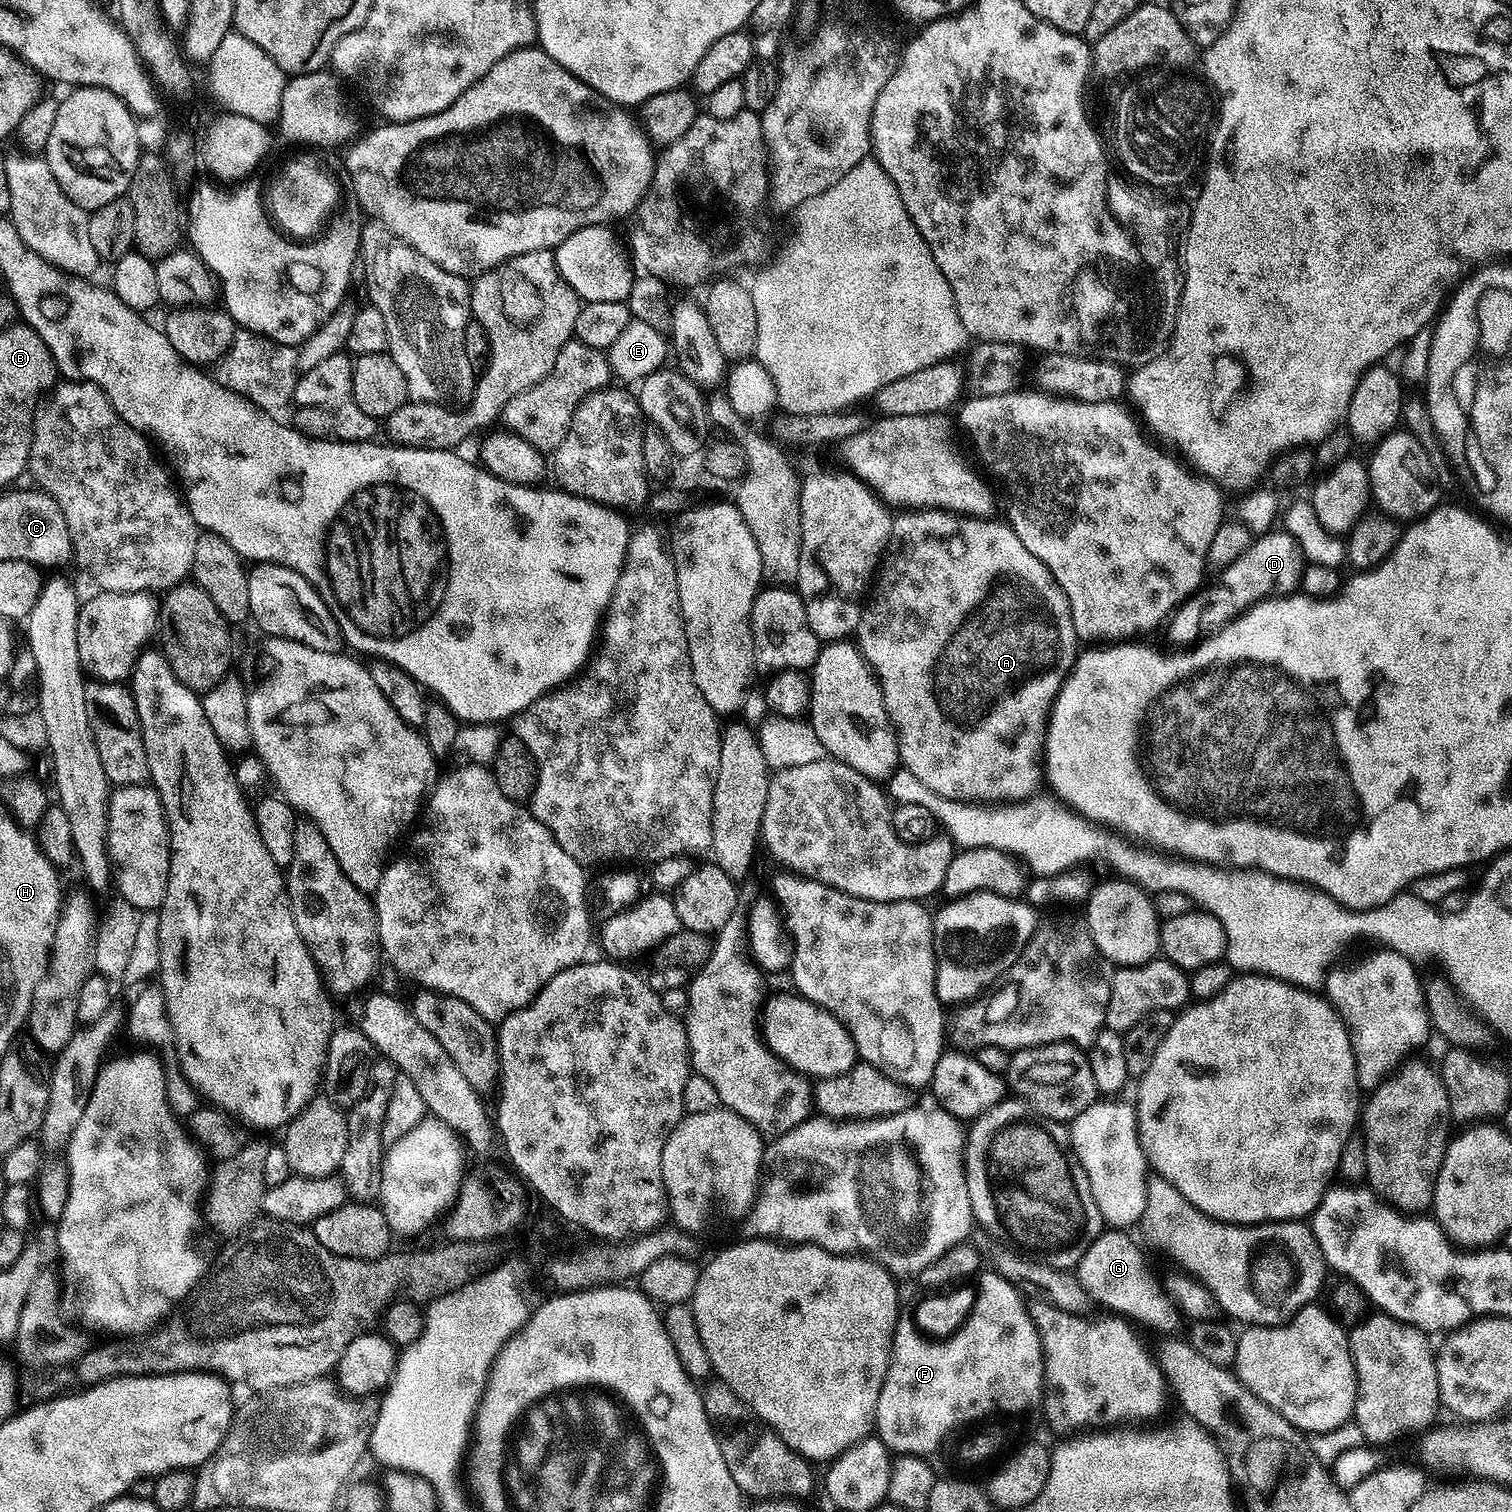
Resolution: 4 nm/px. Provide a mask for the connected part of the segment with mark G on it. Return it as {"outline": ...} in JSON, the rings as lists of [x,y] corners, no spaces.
{"outline":[[[1104,1230],[1100,1237],[1086,1250],[1075,1269],[1076,1277],[1086,1290],[1086,1294],[1097,1305],[1109,1308],[1109,1313],[1119,1314],[1129,1321],[1137,1320],[1160,1334],[1172,1334],[1182,1322],[1181,1311],[1168,1295],[1165,1285],[1156,1281],[1154,1273],[1148,1269],[1148,1260],[1140,1253],[1140,1248],[1128,1237],[1124,1230]]]}

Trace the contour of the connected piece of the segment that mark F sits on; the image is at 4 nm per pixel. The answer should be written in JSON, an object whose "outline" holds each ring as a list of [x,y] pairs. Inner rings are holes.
{"outline":[[[991,1270],[979,1273],[975,1295],[970,1318],[944,1340],[929,1339],[907,1321],[896,1321],[892,1354],[882,1382],[882,1394],[878,1394],[874,1425],[875,1435],[888,1447],[889,1453],[935,1457],[940,1436],[944,1436],[956,1420],[980,1416],[980,1412],[988,1412],[988,1408],[1016,1408],[1020,1400],[1039,1400],[1036,1392],[1044,1392],[1044,1351],[1025,1297],[1014,1285],[1006,1282],[1006,1278]]]}

